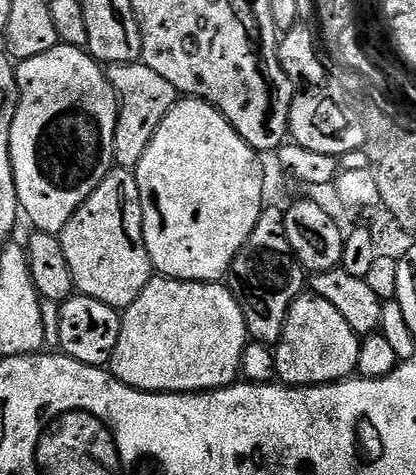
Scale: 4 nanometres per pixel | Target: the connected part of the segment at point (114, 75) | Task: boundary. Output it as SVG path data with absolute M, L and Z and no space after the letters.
M144 62L135 64L114 64L107 75L117 92L117 125L115 126L115 146L113 158L118 168L136 169L143 158L147 146L151 146L151 138L155 138L155 130L159 122L173 108L179 99L179 93L163 74L155 74L151 66Z

